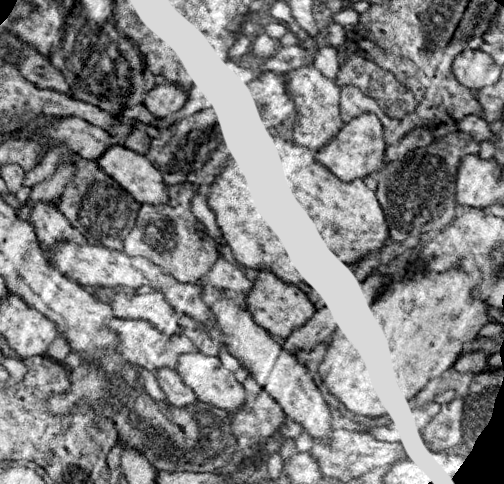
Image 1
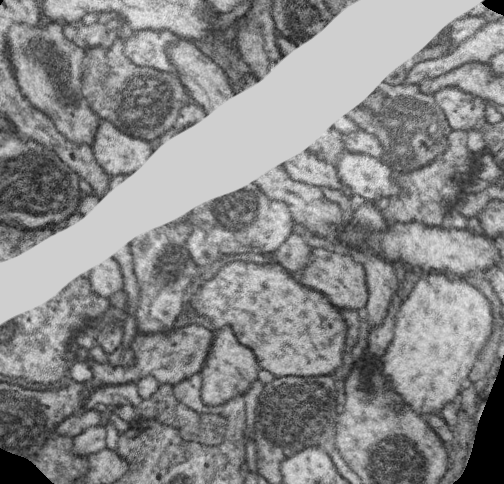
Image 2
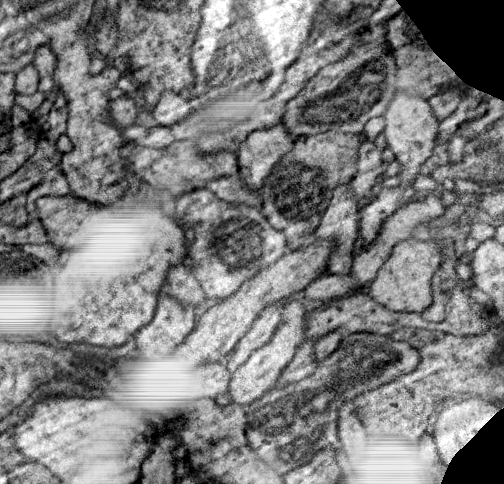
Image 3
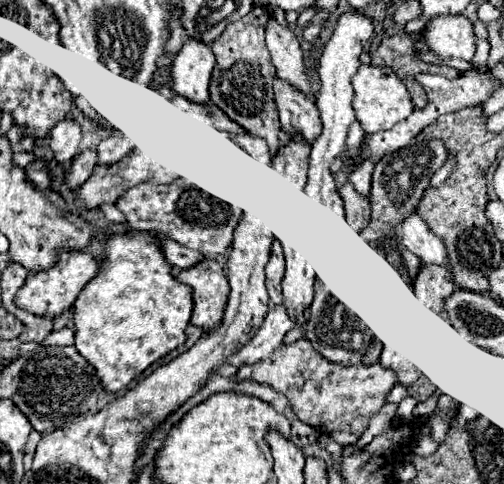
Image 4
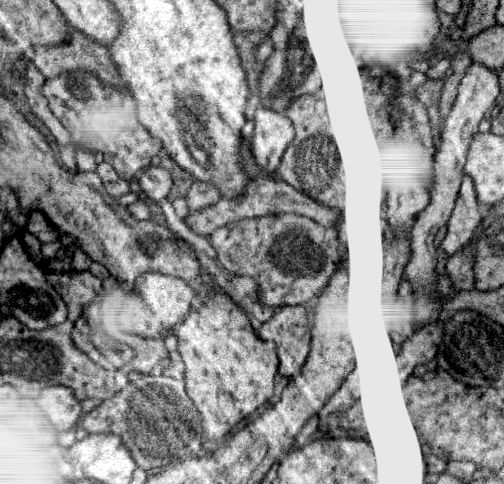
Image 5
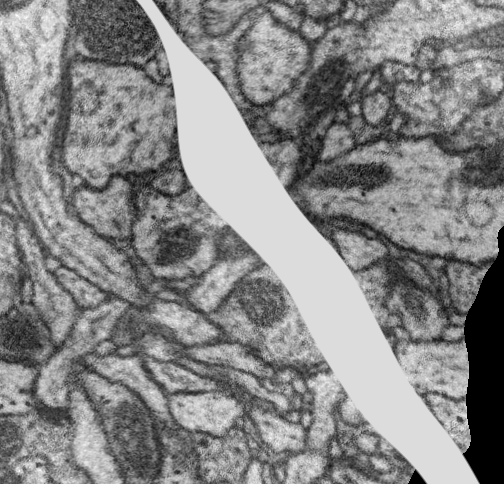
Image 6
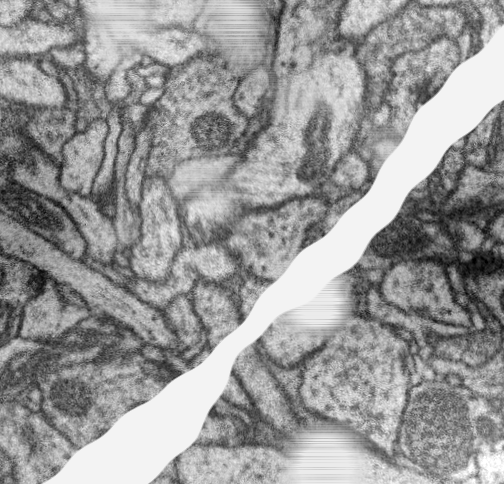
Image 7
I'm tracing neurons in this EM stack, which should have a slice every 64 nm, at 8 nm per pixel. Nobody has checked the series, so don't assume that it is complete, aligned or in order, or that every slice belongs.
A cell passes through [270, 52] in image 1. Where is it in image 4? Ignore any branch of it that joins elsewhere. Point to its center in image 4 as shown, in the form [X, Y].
[38, 175]

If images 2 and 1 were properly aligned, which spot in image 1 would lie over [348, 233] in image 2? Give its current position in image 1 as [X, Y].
[238, 330]

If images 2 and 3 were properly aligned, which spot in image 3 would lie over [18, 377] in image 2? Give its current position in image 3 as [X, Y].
[95, 8]

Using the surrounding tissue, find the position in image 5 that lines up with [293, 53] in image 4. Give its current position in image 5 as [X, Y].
[411, 116]

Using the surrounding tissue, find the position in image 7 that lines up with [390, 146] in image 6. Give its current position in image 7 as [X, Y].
[357, 115]

